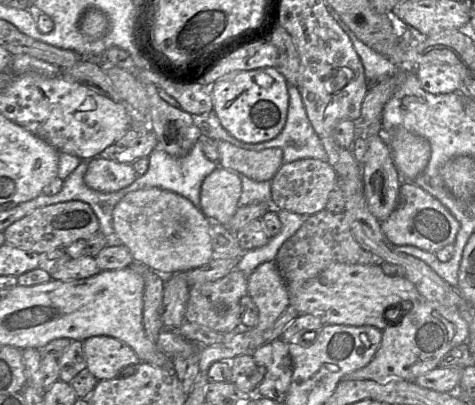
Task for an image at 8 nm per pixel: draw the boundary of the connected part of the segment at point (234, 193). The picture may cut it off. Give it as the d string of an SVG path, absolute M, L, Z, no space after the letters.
M218 166L202 182L200 209L210 220L229 225L242 193L240 175Z

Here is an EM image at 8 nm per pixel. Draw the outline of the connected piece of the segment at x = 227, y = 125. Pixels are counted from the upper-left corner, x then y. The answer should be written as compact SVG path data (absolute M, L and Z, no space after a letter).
M277 67L232 71L213 83L212 102L222 126L236 139L253 144L269 141L280 134L286 123L288 82Z

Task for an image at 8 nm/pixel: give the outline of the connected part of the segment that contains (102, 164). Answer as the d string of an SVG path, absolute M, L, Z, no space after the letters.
M95 157L88 162L84 181L93 190L116 192L132 184L137 177L132 164Z

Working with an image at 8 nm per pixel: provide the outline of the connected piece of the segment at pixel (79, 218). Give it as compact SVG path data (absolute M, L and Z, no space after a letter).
M78 200L37 208L4 231L5 242L28 251L46 253L58 246L67 247L79 239L89 239L99 230L99 221L88 203Z

